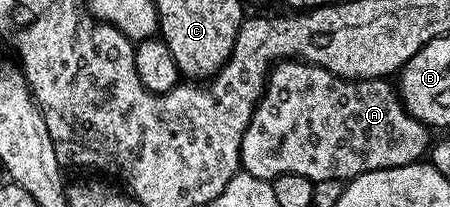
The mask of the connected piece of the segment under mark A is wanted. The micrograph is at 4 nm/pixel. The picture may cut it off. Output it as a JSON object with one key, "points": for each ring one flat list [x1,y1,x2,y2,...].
{"points":[[286,59,274,66,269,72,269,77,265,81,265,91,261,94,261,99,257,102,257,108,253,111,251,121,243,133,241,142,241,165,240,170,251,173,251,177,259,177,272,181,275,177,295,173,299,177,307,177,314,183,319,181,331,181,340,179,348,181,362,175,368,171,378,171,388,167,402,167,408,163,415,163,426,158,431,147,430,128,409,115,409,111,401,104,400,94,395,90,392,82,385,79,344,79,327,69,317,67,313,63,303,63,295,59]]}

